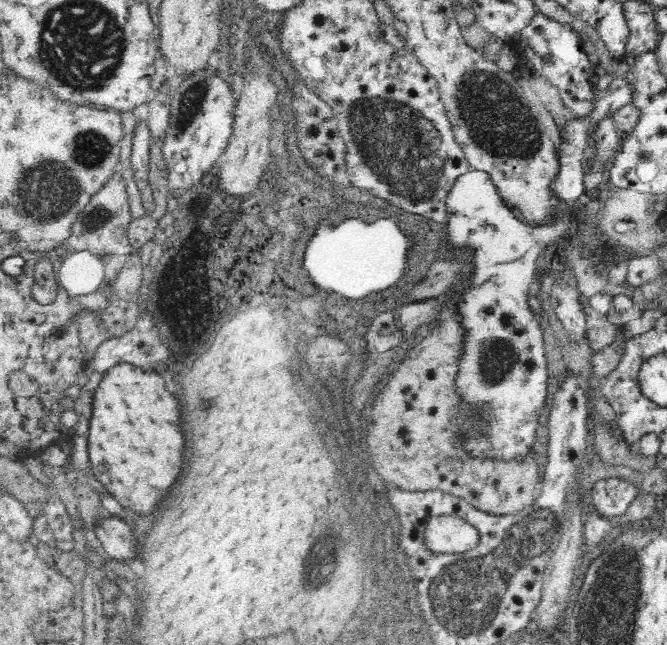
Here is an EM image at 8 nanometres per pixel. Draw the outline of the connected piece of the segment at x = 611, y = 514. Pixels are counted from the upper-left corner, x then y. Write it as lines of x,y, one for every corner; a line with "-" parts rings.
623,476
602,478
591,490
592,506
615,523
638,494
638,486

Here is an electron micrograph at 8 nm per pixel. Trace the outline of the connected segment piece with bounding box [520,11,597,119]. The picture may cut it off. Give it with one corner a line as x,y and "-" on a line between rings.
537,11
530,22
520,30
520,44
524,48
524,54
530,58
532,66
548,76
558,88
560,94
570,110
580,119
589,117
595,109
596,89
592,88
592,80
596,76
595,65
590,63
586,51
584,51
584,36
574,30
568,30
568,26
554,21
552,18

